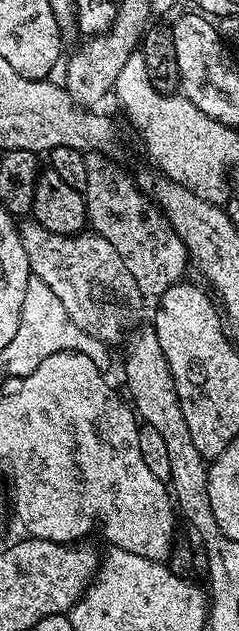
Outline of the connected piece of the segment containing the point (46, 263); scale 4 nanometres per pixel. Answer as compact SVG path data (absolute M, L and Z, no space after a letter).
M24 218L19 221L18 231L22 238L22 250L26 250L28 271L38 277L54 294L58 294L58 302L66 306L66 314L70 314L70 322L86 334L90 334L101 343L115 346L125 339L127 333L137 327L136 319L140 316L140 307L146 303L145 297L138 290L138 282L134 282L130 270L126 270L126 262L118 258L118 250L106 242L106 238L97 236L91 230L85 230L74 236L63 236L46 230L34 219Z

